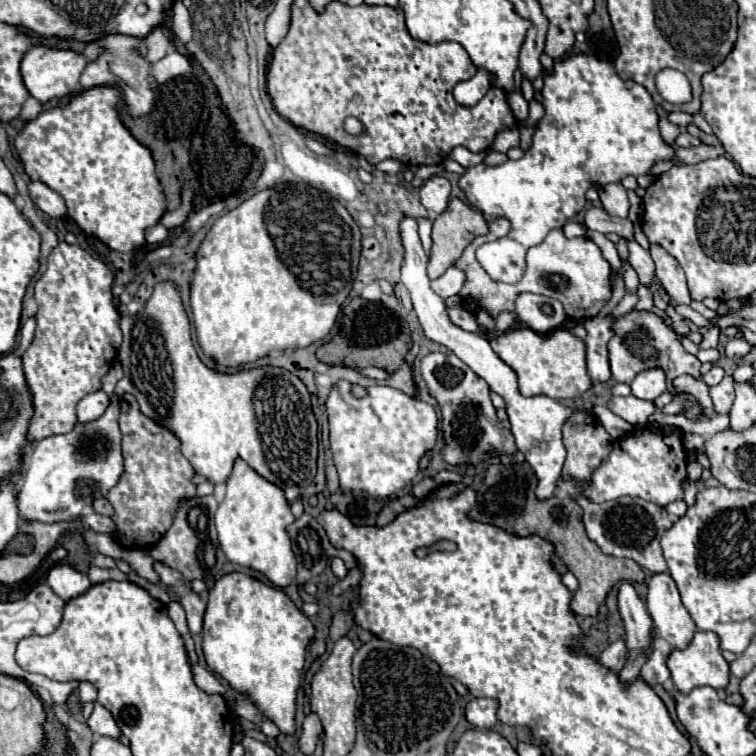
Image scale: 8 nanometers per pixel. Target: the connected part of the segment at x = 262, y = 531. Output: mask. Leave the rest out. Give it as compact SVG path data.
M238 459L232 477L228 479L226 497L216 511L218 543L226 559L234 565L262 573L276 589L286 589L296 579L296 559L290 547L290 537L286 535L286 525L292 521L294 515L290 513L282 489L274 487L274 483L266 483L266 479Z

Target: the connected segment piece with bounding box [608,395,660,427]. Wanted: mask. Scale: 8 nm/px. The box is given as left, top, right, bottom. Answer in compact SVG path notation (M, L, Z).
M634 395L628 397L612 397L608 401L608 409L616 415L620 415L622 419L626 419L630 425L642 427L646 425L646 417L650 413L660 413L660 409L652 403L652 401L642 401Z

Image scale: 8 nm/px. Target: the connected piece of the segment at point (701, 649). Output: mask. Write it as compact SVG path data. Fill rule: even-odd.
M706 631L696 633L690 647L686 647L686 651L672 651L668 657L668 669L680 693L690 693L694 687L702 687L702 685L708 685L712 689L726 689L730 679L730 667L720 655L718 635L706 633Z

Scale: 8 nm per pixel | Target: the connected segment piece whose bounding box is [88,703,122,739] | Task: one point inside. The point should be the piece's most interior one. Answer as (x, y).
(101, 722)

